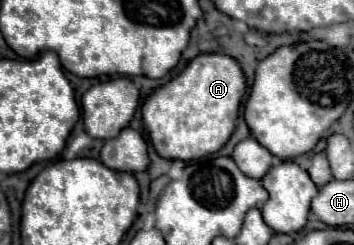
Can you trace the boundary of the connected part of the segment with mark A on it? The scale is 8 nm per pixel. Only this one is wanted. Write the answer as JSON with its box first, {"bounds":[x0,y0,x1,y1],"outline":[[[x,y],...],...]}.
{"bounds":[142,54,246,160],"outline":[[[200,54],[168,84],[152,90],[142,104],[142,122],[154,150],[168,160],[198,160],[218,152],[236,126],[246,80],[232,56]]]}

